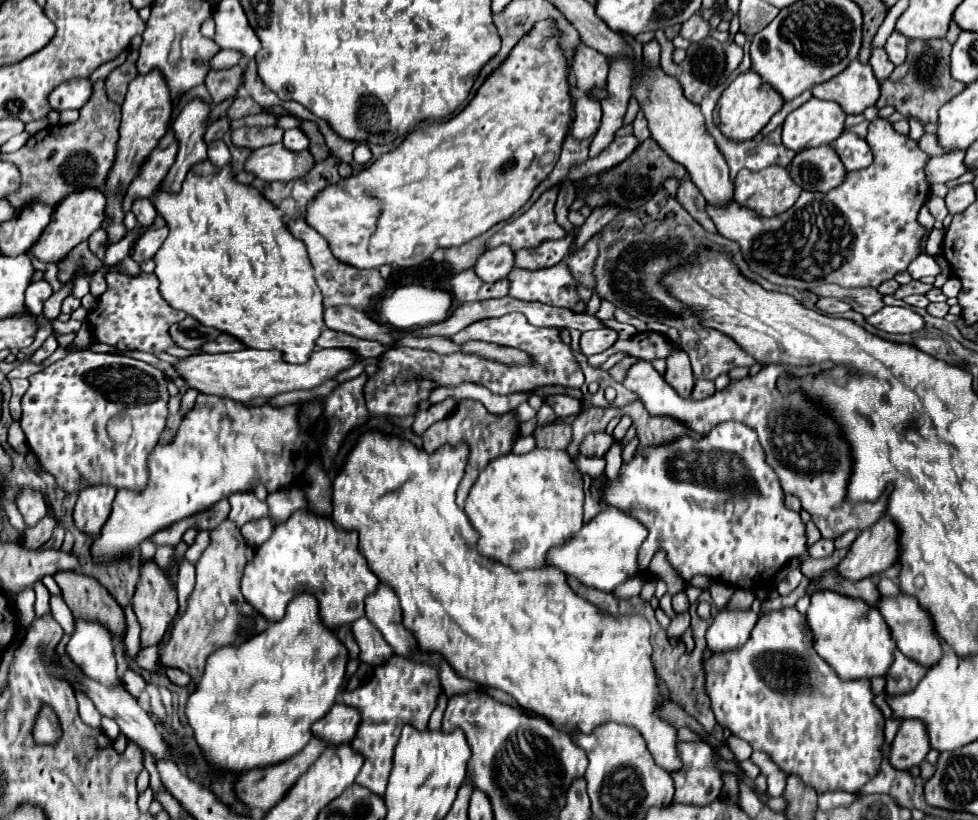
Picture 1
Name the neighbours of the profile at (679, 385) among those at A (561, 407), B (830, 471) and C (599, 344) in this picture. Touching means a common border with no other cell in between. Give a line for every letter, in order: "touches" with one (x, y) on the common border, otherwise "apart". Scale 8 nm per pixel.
A: apart
B: touches (673, 388)
C: apart

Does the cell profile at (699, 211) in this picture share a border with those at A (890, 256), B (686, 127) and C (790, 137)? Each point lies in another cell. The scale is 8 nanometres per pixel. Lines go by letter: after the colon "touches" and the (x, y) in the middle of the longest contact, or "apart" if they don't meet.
A: touches (711, 218)
B: touches (698, 189)
C: apart

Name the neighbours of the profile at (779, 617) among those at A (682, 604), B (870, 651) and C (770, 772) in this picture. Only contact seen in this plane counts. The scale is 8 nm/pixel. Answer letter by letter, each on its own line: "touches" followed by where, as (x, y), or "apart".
A: apart
B: touches (826, 659)
C: touches (772, 760)

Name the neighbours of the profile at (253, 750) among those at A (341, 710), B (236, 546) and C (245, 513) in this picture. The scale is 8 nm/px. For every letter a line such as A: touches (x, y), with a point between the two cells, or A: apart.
A: touches (320, 717)
B: touches (228, 646)
C: apart

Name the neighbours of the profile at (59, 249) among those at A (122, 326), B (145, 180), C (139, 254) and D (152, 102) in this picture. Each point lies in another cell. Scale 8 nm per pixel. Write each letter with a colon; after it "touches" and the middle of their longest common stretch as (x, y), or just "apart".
A: apart
B: apart
C: apart
D: touches (106, 201)

